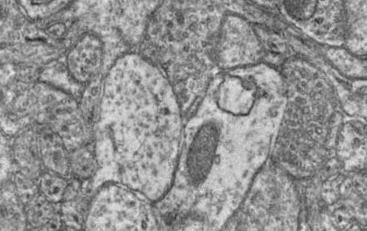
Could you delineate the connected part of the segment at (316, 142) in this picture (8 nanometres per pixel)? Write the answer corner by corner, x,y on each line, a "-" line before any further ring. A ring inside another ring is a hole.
288,54
280,68
286,84
287,103
283,121
269,157
269,163
282,168
293,180
308,179
316,175
332,154
325,147
329,122
335,112
336,99
325,75
303,57

